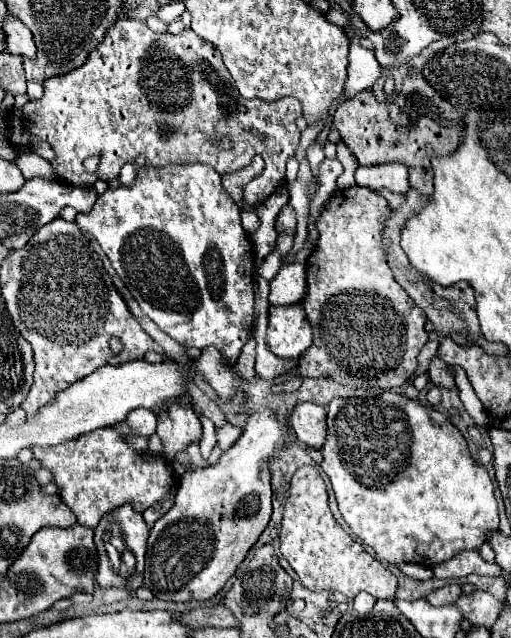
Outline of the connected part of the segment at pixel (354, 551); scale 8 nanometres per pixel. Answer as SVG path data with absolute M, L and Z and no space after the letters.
M303 465L295 471L281 519L281 555L309 591L339 591L351 599L359 591L367 591L375 599L393 599L397 577L341 529L329 509L327 497L327 487L317 467Z

